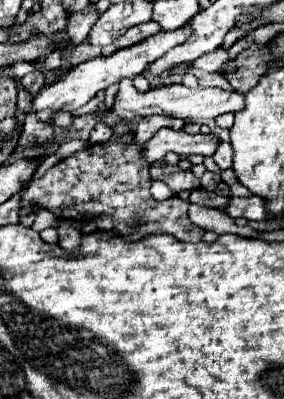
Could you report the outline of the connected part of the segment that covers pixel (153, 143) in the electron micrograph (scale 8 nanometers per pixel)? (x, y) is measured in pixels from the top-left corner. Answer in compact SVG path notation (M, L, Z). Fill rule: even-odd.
M161 128L151 140L145 142L145 158L147 162L163 160L167 152L175 152L179 156L189 154L201 154L201 156L213 156L221 140L215 134L187 134L183 130L173 128Z

